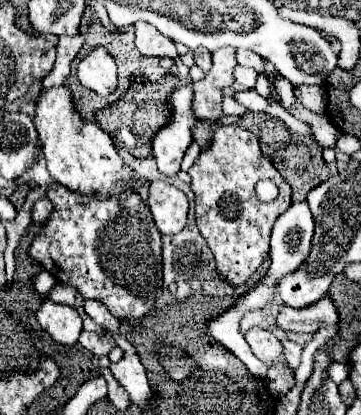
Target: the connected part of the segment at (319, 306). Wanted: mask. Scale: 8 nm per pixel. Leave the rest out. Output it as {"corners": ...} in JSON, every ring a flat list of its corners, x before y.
{"corners":[[321,297,313,307,305,309,291,309,283,305,277,327,283,331,295,331,295,333,317,333,319,329,327,329,331,325,339,323,339,315,331,303,329,297]]}

